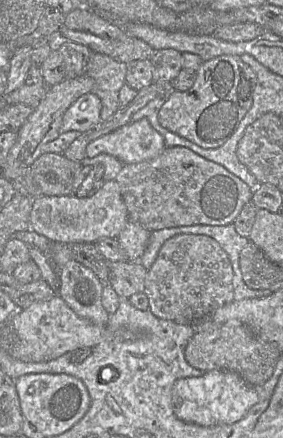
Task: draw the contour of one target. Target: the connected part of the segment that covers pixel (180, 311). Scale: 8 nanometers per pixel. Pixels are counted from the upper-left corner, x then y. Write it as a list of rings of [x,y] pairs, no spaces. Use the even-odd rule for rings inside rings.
[[[180,234],[164,242],[144,281],[150,312],[159,319],[195,325],[234,300],[233,268],[219,243],[206,235]]]

